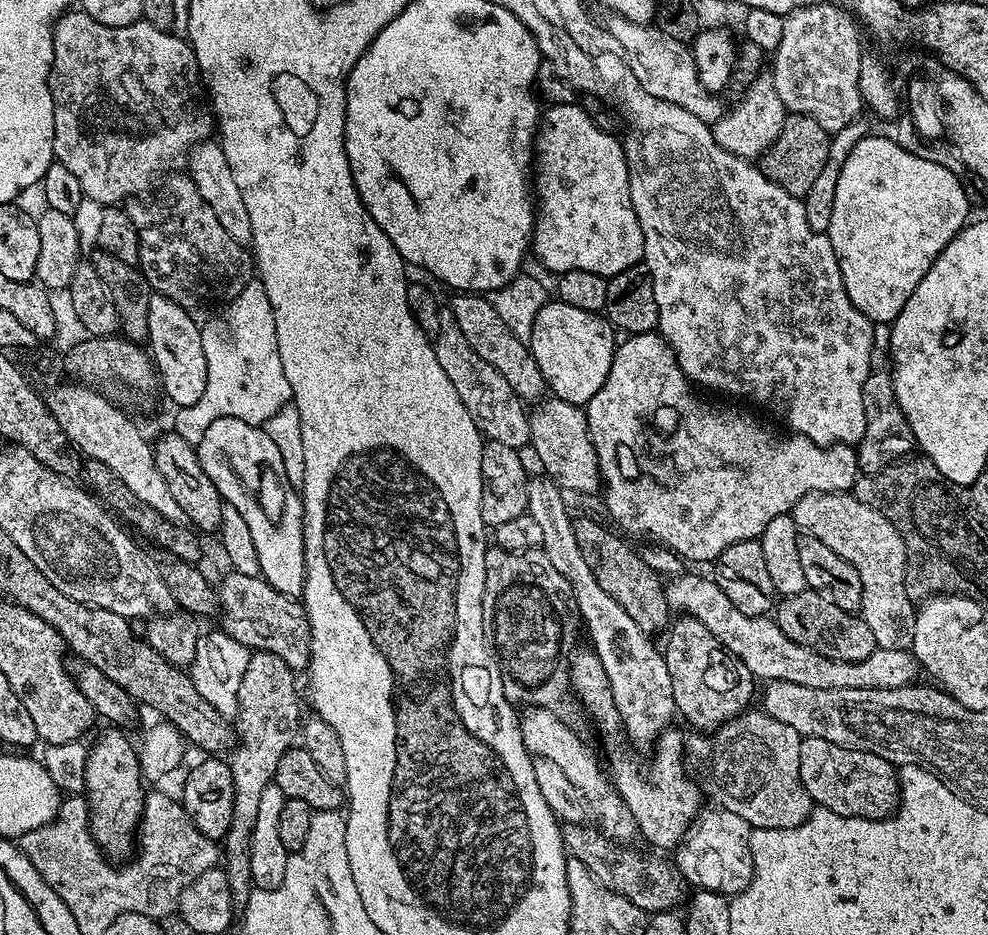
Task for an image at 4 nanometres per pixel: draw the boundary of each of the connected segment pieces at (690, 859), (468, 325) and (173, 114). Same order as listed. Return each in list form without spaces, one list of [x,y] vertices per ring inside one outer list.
[[[703,809],[689,825],[682,843],[675,849],[674,863],[693,889],[723,892],[731,898],[746,890],[752,881],[754,866],[749,840],[753,827],[737,812],[713,809]]]
[[[456,294],[453,297],[453,300],[450,301],[452,313],[458,322],[458,328],[466,337],[466,342],[470,342],[470,346],[474,346],[474,354],[486,358],[486,362],[490,362],[490,366],[494,366],[498,370],[498,374],[502,374],[502,378],[506,378],[506,382],[510,382],[514,394],[518,394],[521,400],[525,402],[543,401],[546,396],[546,385],[542,378],[542,370],[538,370],[538,362],[534,362],[532,357],[531,347],[525,341],[519,340],[510,330],[510,326],[506,326],[506,322],[502,322],[502,318],[498,318],[498,310],[494,310],[491,299],[484,294]]]
[[[83,10],[65,12],[63,16],[58,17],[55,26],[52,27],[54,54],[52,55],[52,72],[48,76],[48,89],[52,91],[54,101],[54,150],[52,154],[59,164],[66,166],[66,170],[74,174],[74,178],[78,178],[78,186],[82,186],[85,197],[89,201],[93,200],[94,203],[100,204],[99,206],[120,206],[147,193],[161,177],[179,169],[176,167],[179,164],[181,167],[185,163],[194,145],[207,141],[211,137],[208,136],[211,132],[213,135],[214,117],[209,101],[206,99],[206,89],[200,79],[200,67],[196,64],[192,45],[183,35],[171,36],[172,34],[171,31],[163,28],[150,26],[143,18],[134,21],[130,26],[117,28],[102,26],[102,22],[90,18],[90,14],[86,14]]]

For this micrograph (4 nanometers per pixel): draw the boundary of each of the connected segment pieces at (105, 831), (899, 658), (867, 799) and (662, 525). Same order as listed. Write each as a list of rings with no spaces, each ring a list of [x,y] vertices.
[[[109,727],[86,755],[85,791],[89,806],[89,828],[96,844],[111,859],[127,859],[134,848],[134,841],[144,812],[146,795],[144,777],[140,769],[137,747],[131,744],[123,729]]]
[[[680,576],[666,588],[669,605],[677,608],[677,613],[698,618],[718,642],[734,654],[748,669],[753,677],[761,681],[781,680],[802,686],[814,686],[818,690],[878,690],[879,688],[907,688],[917,683],[916,675],[922,669],[916,657],[908,650],[886,650],[877,648],[870,658],[858,662],[846,662],[824,656],[814,648],[794,642],[782,634],[775,619],[768,616],[747,616],[722,594],[715,579],[704,576]]]
[[[805,736],[800,741],[800,777],[813,805],[833,812],[833,817],[858,816],[862,820],[882,820],[895,813],[902,795],[897,765],[878,754],[834,746],[826,738]]]
[[[637,332],[621,339],[616,346],[616,353],[610,366],[610,374],[606,374],[606,382],[594,398],[586,406],[588,413],[588,433],[592,436],[592,445],[600,463],[602,477],[602,497],[604,508],[616,519],[615,527],[621,533],[632,536],[649,536],[660,544],[665,544],[672,552],[685,556],[688,560],[708,560],[714,562],[726,550],[726,546],[734,546],[734,542],[746,542],[757,539],[774,518],[786,516],[797,502],[811,492],[852,492],[856,480],[862,475],[860,463],[856,460],[856,448],[851,444],[816,444],[810,438],[787,434],[779,436],[771,432],[764,424],[759,424],[752,416],[739,412],[736,408],[719,408],[716,404],[707,404],[699,400],[694,393],[694,385],[678,366],[672,347],[664,341],[664,337],[656,332]]]

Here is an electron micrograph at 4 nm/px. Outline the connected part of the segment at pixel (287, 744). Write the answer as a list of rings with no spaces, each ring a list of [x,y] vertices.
[[[253,651],[248,658],[246,674],[242,674],[242,686],[238,688],[238,710],[234,717],[234,727],[238,733],[236,747],[230,753],[232,777],[234,778],[234,818],[230,822],[230,830],[222,841],[222,867],[228,876],[232,903],[244,906],[248,903],[248,895],[254,891],[252,870],[250,868],[250,846],[254,822],[258,820],[258,798],[262,798],[262,790],[273,783],[278,761],[282,754],[297,743],[302,732],[302,715],[300,716],[300,696],[296,693],[297,673],[273,652]]]

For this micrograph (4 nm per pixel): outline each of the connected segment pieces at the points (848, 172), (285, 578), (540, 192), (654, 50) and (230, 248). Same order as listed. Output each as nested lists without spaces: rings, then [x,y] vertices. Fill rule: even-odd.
[[[869,134],[862,137],[854,146],[854,150],[850,150],[850,158],[846,158],[838,174],[838,186],[834,186],[834,211],[830,217],[830,226],[826,235],[830,238],[830,246],[834,246],[834,254],[838,258],[838,270],[842,270],[842,282],[846,286],[846,294],[850,294],[850,302],[854,302],[854,306],[862,310],[862,314],[866,314],[866,318],[873,324],[891,324],[898,318],[902,306],[906,306],[918,282],[926,278],[926,270],[934,266],[938,254],[942,254],[942,250],[946,250],[948,243],[962,231],[965,224],[969,223],[970,205],[965,185],[948,167],[947,163],[930,162],[930,158],[918,158],[918,154],[910,154],[910,150],[902,150],[902,146],[898,146],[898,142],[894,142],[886,134],[880,134],[880,136]]]
[[[218,418],[206,426],[202,434],[202,442],[195,445],[202,470],[218,486],[218,494],[225,504],[234,506],[238,514],[242,514],[250,538],[254,538],[254,550],[258,553],[260,575],[274,590],[287,596],[299,597],[306,582],[306,566],[304,565],[304,502],[298,488],[291,484],[287,477],[285,463],[282,462],[281,451],[265,429],[259,424],[242,422],[238,418]]]
[[[579,103],[553,104],[545,107],[542,112],[540,127],[536,134],[534,145],[534,207],[536,209],[536,227],[532,234],[531,251],[549,268],[553,274],[569,272],[570,270],[590,270],[594,274],[611,278],[622,270],[637,267],[644,258],[644,239],[642,226],[638,226],[638,214],[634,214],[634,206],[630,202],[630,182],[628,181],[628,167],[624,157],[624,145],[608,132],[603,132],[594,121],[588,117],[588,112],[580,108]]]
[[[609,13],[603,21],[604,28],[613,34],[622,46],[627,65],[638,78],[642,90],[654,98],[662,98],[662,102],[670,102],[674,106],[682,106],[682,110],[690,110],[694,118],[698,118],[709,126],[717,124],[724,117],[726,104],[715,92],[702,86],[702,78],[698,78],[698,66],[692,57],[691,47],[678,38],[670,38],[655,23],[638,24],[622,18],[616,13]],[[607,18],[607,19],[606,19]]]
[[[180,174],[163,177],[162,183],[151,193],[152,200],[136,198],[127,205],[127,214],[140,239],[138,267],[153,293],[178,302],[183,308],[196,310],[199,304],[231,302],[253,279],[253,257],[246,254],[245,245],[234,242],[234,238],[226,234],[214,210],[206,206],[206,198],[198,194],[192,177],[176,175]]]

